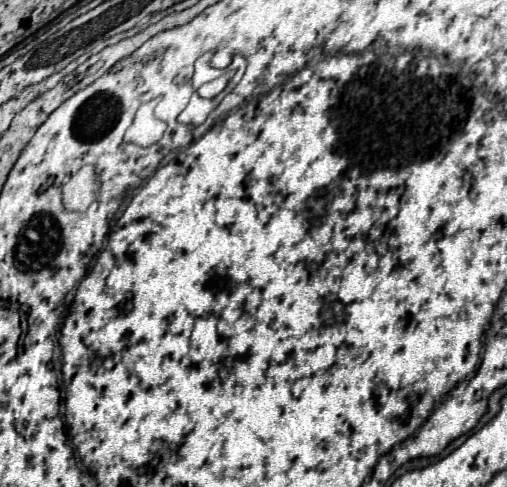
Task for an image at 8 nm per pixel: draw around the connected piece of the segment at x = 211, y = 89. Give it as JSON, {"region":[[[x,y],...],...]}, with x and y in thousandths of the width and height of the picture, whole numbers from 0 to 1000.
{"region":[[[452,148],[450,152],[438,154],[426,166],[408,170],[393,181],[391,191],[396,199],[402,201],[420,201],[434,193],[446,175],[450,172],[454,160],[462,154],[462,148]]]}

